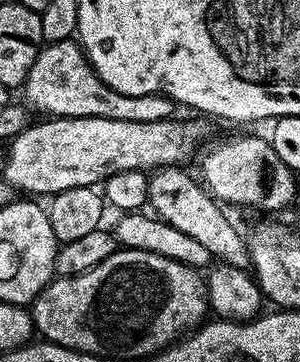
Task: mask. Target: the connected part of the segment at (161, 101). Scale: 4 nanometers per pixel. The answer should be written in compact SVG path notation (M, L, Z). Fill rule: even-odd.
M74 38L47 43L37 53L33 69L29 69L21 94L26 106L43 117L76 119L77 117L109 117L113 121L161 121L176 114L177 105L166 95L129 97L117 93L91 68L91 62Z

